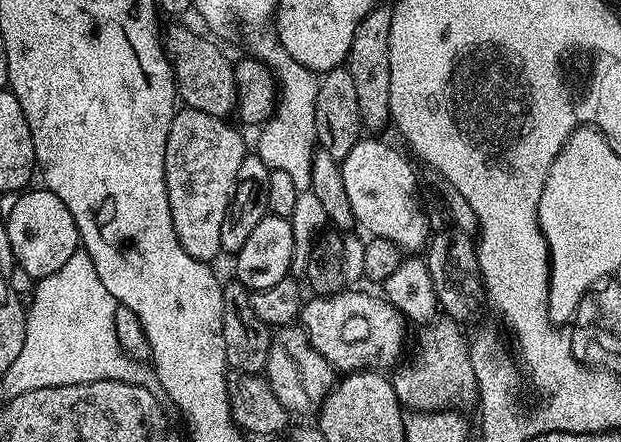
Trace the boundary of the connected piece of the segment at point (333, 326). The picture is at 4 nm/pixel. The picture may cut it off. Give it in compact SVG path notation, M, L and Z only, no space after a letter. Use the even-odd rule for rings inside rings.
M343 289L337 295L307 298L302 305L300 323L311 345L338 373L393 368L408 347L408 320L385 298L377 299L366 291Z

